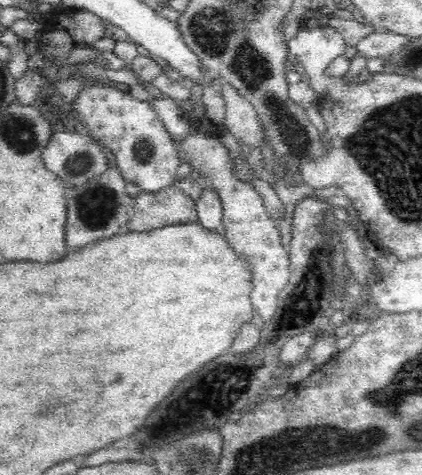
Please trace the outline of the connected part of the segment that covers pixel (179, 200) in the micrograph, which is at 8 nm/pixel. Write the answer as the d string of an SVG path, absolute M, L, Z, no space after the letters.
M173 185L157 192L143 191L134 201L128 227L130 231L147 232L198 221L196 202Z

